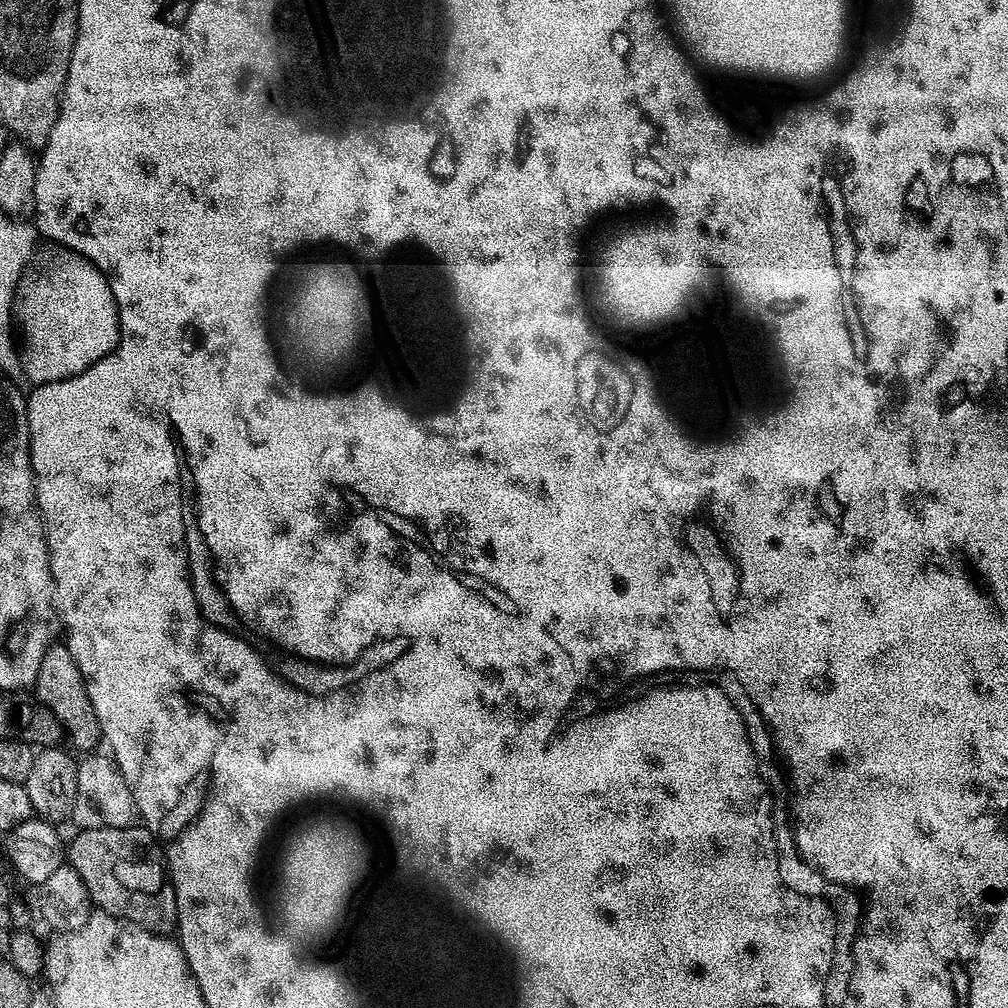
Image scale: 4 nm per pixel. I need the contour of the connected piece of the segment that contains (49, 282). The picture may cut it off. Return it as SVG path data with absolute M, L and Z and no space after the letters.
M52 246L49 249L49 252L41 251L25 268L14 301L18 332L19 335L20 332L24 335L22 376L23 379L28 379L29 385L32 386L80 376L120 345L120 315L108 279L85 256L59 246Z

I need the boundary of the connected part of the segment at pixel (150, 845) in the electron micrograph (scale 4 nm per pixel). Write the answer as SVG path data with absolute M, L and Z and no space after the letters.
M90 828L77 831L75 834L77 836L73 838L72 844L70 840L67 845L66 860L81 875L89 890L89 897L99 911L157 934L168 934L176 928L176 891L168 874L163 847L147 828Z

